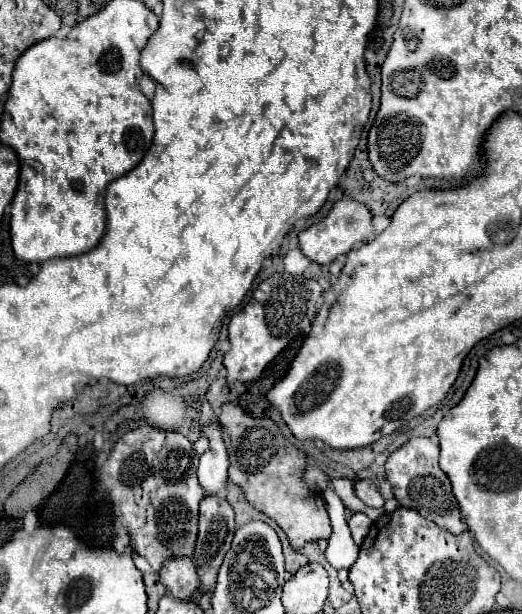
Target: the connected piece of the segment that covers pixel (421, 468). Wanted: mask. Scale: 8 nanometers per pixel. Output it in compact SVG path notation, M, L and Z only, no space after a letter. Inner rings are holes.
M414 437L396 449L386 461L386 477L392 485L394 497L402 507L418 511L428 521L448 529L452 533L464 533L468 525L462 519L460 505L452 493L448 475L438 467L438 445L428 437Z

